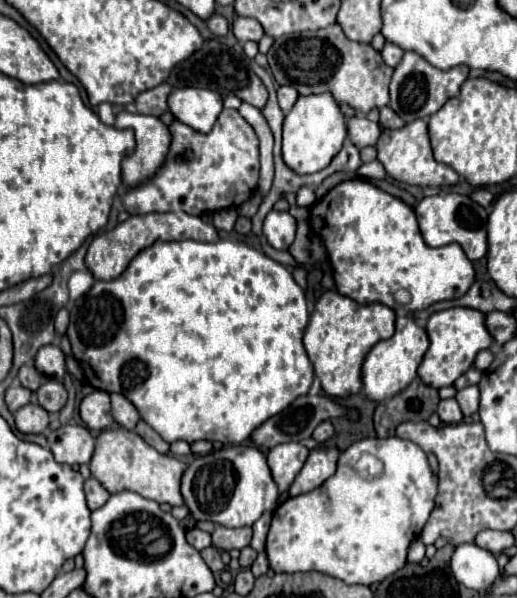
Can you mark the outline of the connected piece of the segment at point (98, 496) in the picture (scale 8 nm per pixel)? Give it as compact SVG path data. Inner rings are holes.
M93 477L85 481L85 499L87 499L87 507L91 511L99 509L107 501L107 497L109 497L109 493L101 487L99 481L95 481Z

